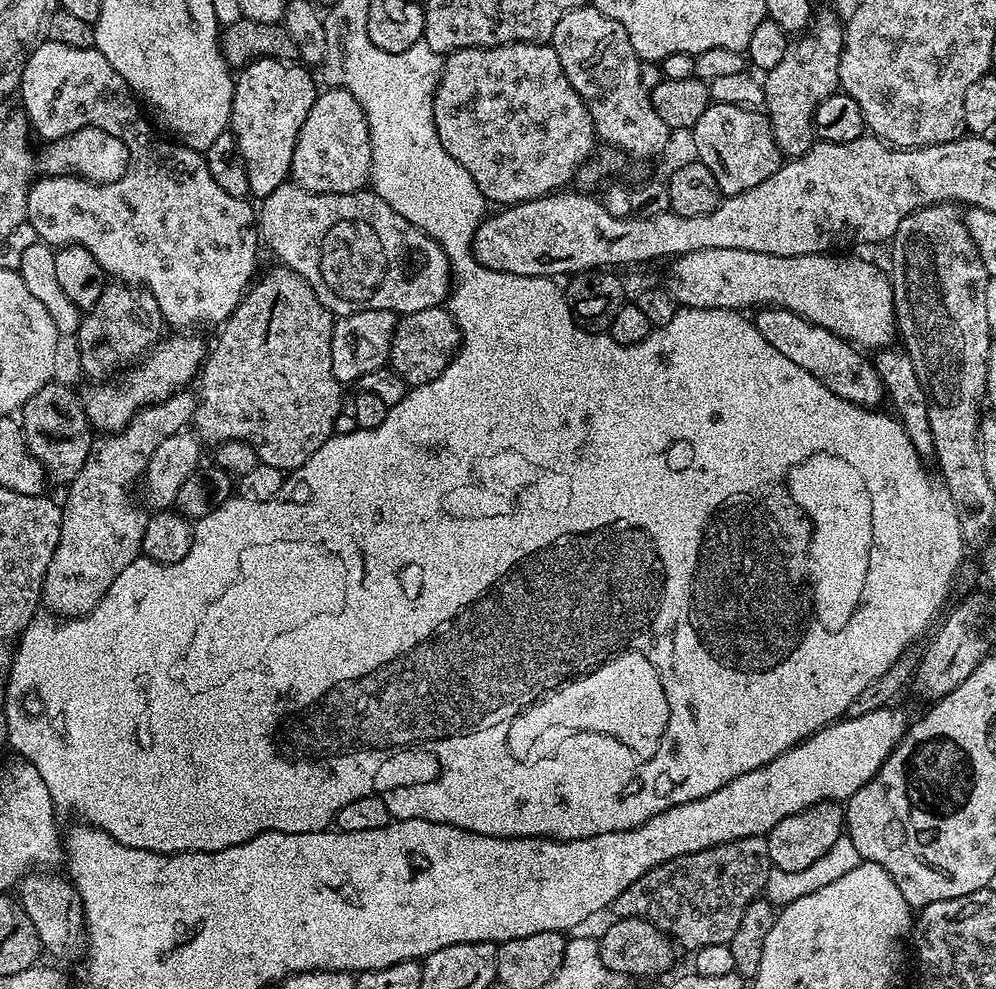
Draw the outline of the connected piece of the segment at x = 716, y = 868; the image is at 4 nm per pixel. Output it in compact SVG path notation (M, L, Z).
M764 836L738 838L713 848L667 860L665 864L651 868L649 872L642 874L642 878L638 878L638 882L634 882L634 886L626 886L626 890L618 894L610 912L616 918L640 916L649 920L667 936L671 936L681 949L695 950L702 946L728 944L730 938L734 938L734 930L738 930L738 922L742 922L742 914L746 914L746 906L750 906L750 902L767 889L772 870L770 846Z

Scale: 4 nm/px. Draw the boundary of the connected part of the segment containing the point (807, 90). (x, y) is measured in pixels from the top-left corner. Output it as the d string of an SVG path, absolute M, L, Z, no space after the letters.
M789 46L786 54L782 54L782 62L774 66L763 77L764 103L763 111L768 117L768 124L772 127L772 138L777 149L785 152L785 157L795 158L805 156L817 143L816 127L812 119L816 108L831 94L828 86L821 86L808 72L810 62L804 52L800 53L796 46Z

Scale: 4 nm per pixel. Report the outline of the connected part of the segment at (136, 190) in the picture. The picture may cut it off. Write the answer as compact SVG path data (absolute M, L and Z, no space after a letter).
M45 40L34 54L30 54L22 70L19 96L24 107L23 115L35 135L37 132L44 142L61 140L79 128L101 128L114 136L124 136L124 140L128 140L128 148L136 152L136 172L132 172L128 180L120 180L120 184L110 182L112 188L99 188L81 176L41 175L28 190L27 223L31 231L49 246L80 244L94 254L109 277L125 284L143 286L158 302L165 325L192 324L195 320L213 326L223 324L240 305L240 299L254 278L252 270L256 266L258 245L257 209L253 205L251 208L243 196L226 194L226 190L214 182L214 174L210 174L201 153L165 138L155 127L152 129L144 121L141 105L122 74L118 74L118 70L114 70L114 66L110 66L94 46L62 46L62 42Z

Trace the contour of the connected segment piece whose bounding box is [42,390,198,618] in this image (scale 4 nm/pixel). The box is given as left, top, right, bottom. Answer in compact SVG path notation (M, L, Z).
M181 390L156 404L147 404L122 431L110 432L93 439L90 454L86 454L86 462L82 462L82 470L78 470L72 483L67 485L68 497L62 500L62 530L58 546L54 550L54 558L50 558L50 566L46 570L42 593L43 607L49 613L60 618L75 618L92 612L106 594L106 590L110 590L114 578L118 578L118 574L122 574L122 570L126 570L130 562L141 559L142 534L146 534L149 513L132 501L128 487L132 480L139 481L143 477L150 462L150 454L154 454L156 447L164 439L189 427L198 403L197 397L190 393L191 391Z

